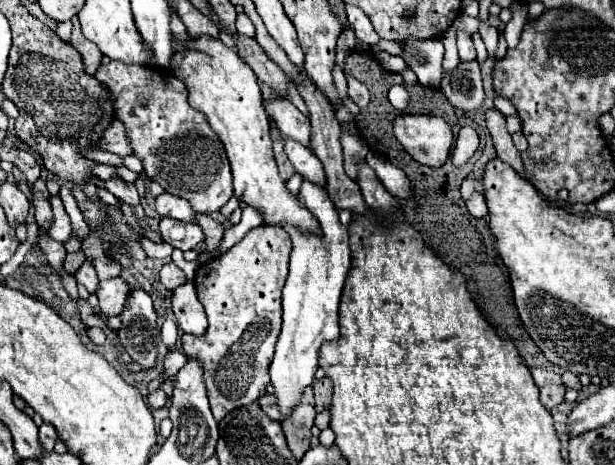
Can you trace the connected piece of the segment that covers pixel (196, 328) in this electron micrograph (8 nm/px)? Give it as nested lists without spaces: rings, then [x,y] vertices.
[[[187,281],[185,285],[181,285],[173,291],[173,313],[175,313],[177,323],[183,333],[193,333],[193,335],[205,333],[207,317],[205,317],[203,305],[195,293],[193,281]]]

